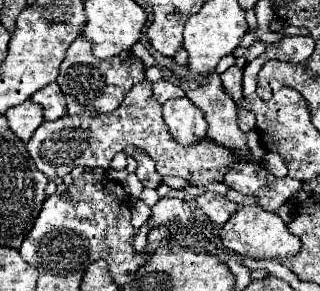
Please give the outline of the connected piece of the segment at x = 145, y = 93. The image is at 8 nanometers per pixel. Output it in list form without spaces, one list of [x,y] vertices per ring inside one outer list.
[[[142,81],[130,89],[124,97],[124,103],[116,107],[112,113],[92,113],[84,111],[80,115],[64,115],[56,121],[44,121],[32,139],[26,143],[26,149],[36,163],[36,167],[48,177],[64,177],[74,167],[102,167],[108,169],[112,157],[120,153],[126,145],[136,145],[144,149],[152,161],[156,163],[156,171],[160,175],[174,175],[186,179],[194,187],[206,187],[210,183],[222,183],[220,175],[224,175],[224,167],[228,163],[236,163],[240,159],[232,159],[232,151],[224,151],[218,143],[204,137],[200,143],[192,147],[180,147],[172,139],[168,125],[162,121],[162,107],[152,95],[152,83]]]

